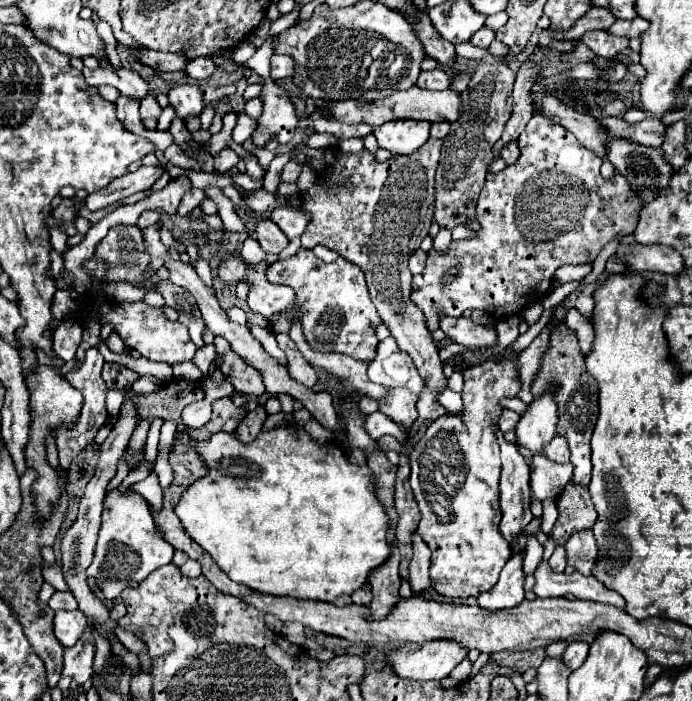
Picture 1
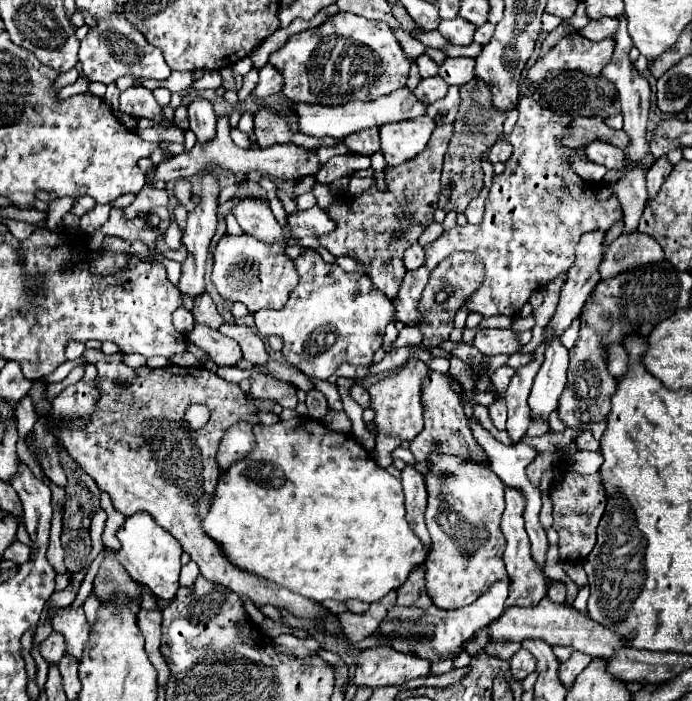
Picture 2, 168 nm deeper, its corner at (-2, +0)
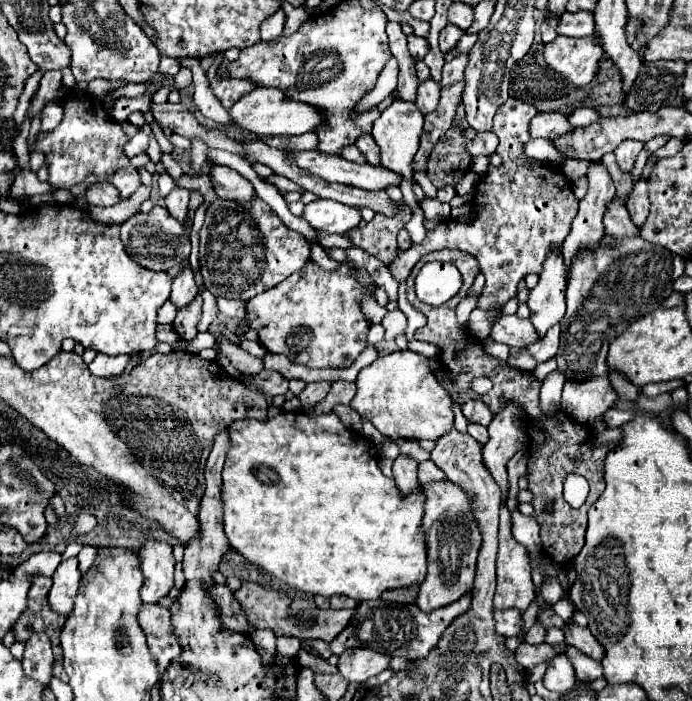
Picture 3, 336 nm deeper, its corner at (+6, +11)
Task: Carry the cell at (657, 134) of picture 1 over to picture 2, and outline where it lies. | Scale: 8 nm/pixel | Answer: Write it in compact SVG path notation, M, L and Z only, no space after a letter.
M575 117L567 131L561 135L561 145L569 149L587 147L593 141L605 141L619 149L623 149L625 143L629 143L625 131L607 127L601 117Z

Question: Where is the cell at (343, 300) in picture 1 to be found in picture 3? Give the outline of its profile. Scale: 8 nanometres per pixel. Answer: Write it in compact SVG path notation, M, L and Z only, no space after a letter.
M307 260L305 268L301 268L301 272L291 274L287 280L283 280L283 282L277 284L275 288L261 292L261 294L257 294L255 298L251 298L251 300L247 302L247 322L249 322L251 328L255 328L255 330L259 332L259 342L261 342L269 352L273 352L273 354L285 354L291 362L295 362L295 364L303 364L303 366L309 366L309 368L347 368L347 366L351 366L351 364L357 360L357 356L367 348L369 322L367 322L367 318L363 316L363 312L361 312L361 300L363 300L365 294L375 292L375 288L377 288L377 286L365 288L365 286L355 278L353 268L351 268L349 262L339 262L339 268L337 268L337 270L327 272L327 270L323 270L319 264L315 264L313 260Z

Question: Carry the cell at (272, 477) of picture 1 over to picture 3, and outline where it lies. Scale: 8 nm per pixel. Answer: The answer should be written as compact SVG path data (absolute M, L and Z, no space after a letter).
M279 412L275 418L265 422L259 420L237 420L231 426L231 450L225 460L223 468L223 486L221 486L221 500L223 500L223 522L225 534L233 550L243 554L251 564L263 568L271 576L283 580L291 588L301 592L321 594L331 598L333 594L345 594L353 600L377 600L381 592L387 588L405 588L413 582L421 582L427 572L425 564L425 534L421 530L421 516L423 516L423 492L413 492L407 500L401 498L395 482L387 478L379 466L377 456L371 452L371 444L357 432L343 426L335 412L309 416L305 412Z

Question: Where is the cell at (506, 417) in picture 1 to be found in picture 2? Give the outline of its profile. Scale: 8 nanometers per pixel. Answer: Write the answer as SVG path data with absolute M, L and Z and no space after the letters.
M505 399L495 401L493 405L487 407L489 409L489 419L493 421L493 425L497 429L505 429L505 421L507 421L507 407L505 407Z

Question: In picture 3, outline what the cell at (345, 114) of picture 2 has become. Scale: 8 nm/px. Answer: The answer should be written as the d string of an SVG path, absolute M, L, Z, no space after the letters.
M255 88L253 92L245 94L229 110L229 114L233 122L261 136L267 136L267 134L269 136L297 136L297 134L317 130L317 124L321 124L321 112L317 112L317 108L309 108L309 104L283 98L283 92L279 88Z

